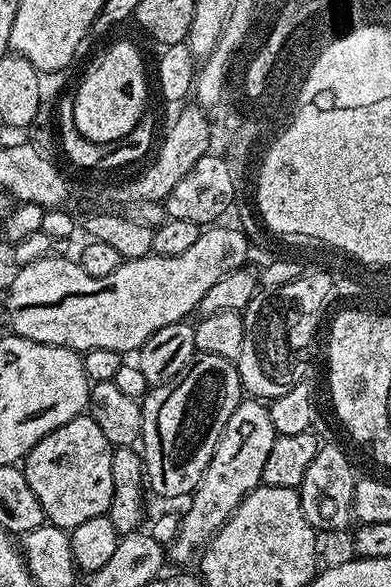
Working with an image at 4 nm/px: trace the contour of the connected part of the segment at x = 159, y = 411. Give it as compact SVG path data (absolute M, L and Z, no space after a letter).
M197 354L171 386L156 385L149 390L142 400L140 443L146 483L151 494L153 491L164 499L191 496L198 481L202 481L202 473L206 473L206 465L210 465L210 457L214 457L214 449L222 437L222 429L226 429L226 421L230 421L230 413L234 413L241 401L240 374L235 362L217 355Z

